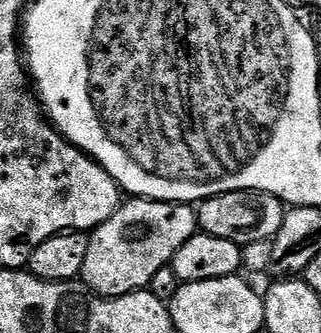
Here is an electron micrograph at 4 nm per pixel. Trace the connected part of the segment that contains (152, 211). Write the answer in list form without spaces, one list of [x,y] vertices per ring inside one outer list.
[[[130,199],[103,225],[89,234],[88,255],[84,255],[81,284],[99,297],[119,297],[148,290],[160,268],[173,262],[176,251],[199,232],[195,206],[173,205],[170,201]]]

